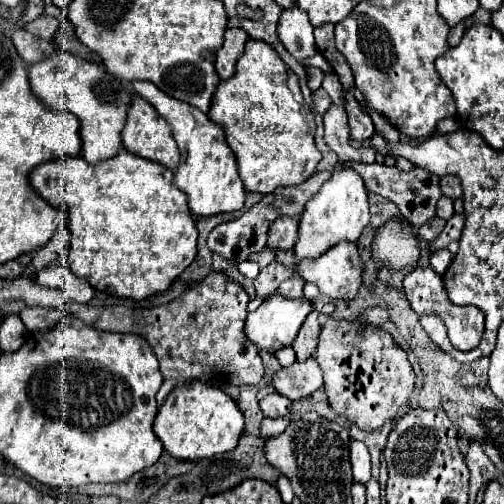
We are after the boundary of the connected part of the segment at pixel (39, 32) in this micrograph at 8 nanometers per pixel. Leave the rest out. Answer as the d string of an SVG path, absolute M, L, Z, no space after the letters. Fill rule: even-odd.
M43 15L43 17L37 17L35 21L27 23L25 29L31 31L31 33L35 33L41 39L53 39L55 33L57 33L57 29L59 29L59 19ZM55 21L57 21L57 25L55 25Z

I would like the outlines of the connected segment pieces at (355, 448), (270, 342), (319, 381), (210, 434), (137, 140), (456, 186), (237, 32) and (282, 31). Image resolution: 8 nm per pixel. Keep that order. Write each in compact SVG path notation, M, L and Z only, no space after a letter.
M351 439L349 441L349 457L353 465L353 479L365 483L371 477L371 457L365 443Z
M275 291L259 305L259 309L255 309L253 313L247 315L245 335L257 349L267 349L273 353L281 347L289 347L295 341L297 331L309 313L311 313L311 301L309 299L305 299L305 297L283 299L283 295L279 295L279 291Z
M315 359L293 363L273 375L273 387L279 395L297 401L323 387L323 371Z
M187 381L169 393L155 417L153 431L163 441L165 451L169 451L173 457L197 461L237 447L237 441L243 435L243 415L231 395L225 391L201 381Z
M139 95L133 97L129 107L129 119L123 129L123 147L133 155L151 159L173 171L181 161L181 151L171 135L171 127Z
M445 175L445 177L441 177L441 179L439 179L439 185L441 185L443 195L447 195L447 197L451 197L451 199L463 197L463 193L461 193L461 183L459 183L459 179L457 179L455 175Z
M231 27L231 29L225 31L225 43L219 49L217 61L215 61L215 71L219 73L219 77L223 81L229 79L235 73L235 63L243 55L247 39L249 37L241 27Z
M297 5L283 9L279 23L277 23L277 35L285 49L299 61L313 57L317 53L315 39L313 39L313 25L309 23L305 13L297 11Z

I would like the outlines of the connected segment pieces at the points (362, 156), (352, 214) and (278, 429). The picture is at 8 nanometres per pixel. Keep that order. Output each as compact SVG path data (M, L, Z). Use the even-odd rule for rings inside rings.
M331 103L331 107L323 115L323 123L325 123L325 141L333 151L337 151L341 161L357 159L361 163L375 163L379 151L373 145L369 145L367 149L351 147L347 112L341 105Z
M335 169L331 179L327 183L323 183L321 191L315 193L307 205L305 211L301 213L301 221L299 221L299 239L293 247L295 253L295 263L293 267L297 269L297 265L303 259L317 259L319 255L323 255L323 251L329 251L331 247L335 247L341 241L349 241L349 243L357 243L363 229L369 225L369 201L367 201L367 191L363 185L363 179L349 169Z
M285 415L285 417L279 417L279 419L265 417L263 423L261 423L261 437L271 437L271 435L283 433L289 421L291 421L291 415Z

